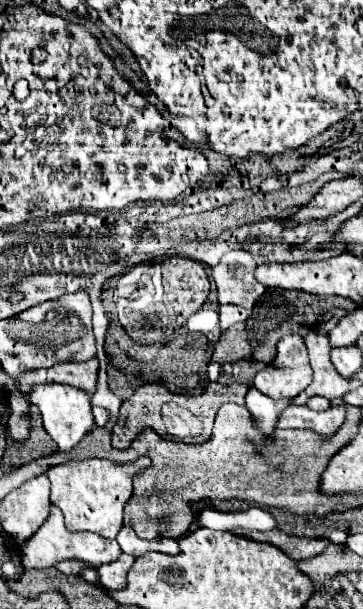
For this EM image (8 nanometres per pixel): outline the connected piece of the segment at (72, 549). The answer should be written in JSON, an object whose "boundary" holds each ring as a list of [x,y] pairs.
{"boundary":[[[53,507],[49,519],[43,523],[43,527],[23,547],[21,563],[31,563],[31,569],[49,569],[61,561],[77,559],[77,561],[83,561],[87,565],[101,567],[101,565],[113,563],[121,553],[123,551],[115,539],[105,539],[105,537],[93,535],[93,533],[71,533],[71,531],[67,531],[63,525],[61,511],[57,511],[57,507]]]}

